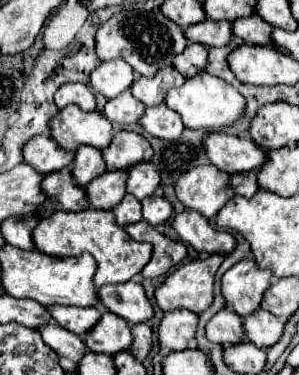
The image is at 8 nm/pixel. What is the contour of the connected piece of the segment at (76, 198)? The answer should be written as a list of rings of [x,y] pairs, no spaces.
[[[70,167],[48,173],[40,187],[42,187],[42,193],[46,195],[46,203],[40,207],[42,215],[50,215],[54,209],[82,211],[88,207],[86,193],[82,187],[76,187]]]

